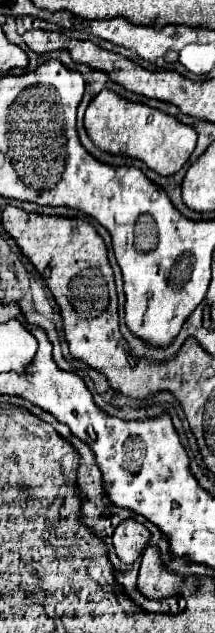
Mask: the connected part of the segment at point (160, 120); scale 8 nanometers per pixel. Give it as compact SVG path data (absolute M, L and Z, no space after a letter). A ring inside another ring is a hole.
M101 90L91 100L85 112L85 130L93 144L103 152L137 158L161 176L171 176L179 172L189 160L197 142L197 132L181 124L177 118L149 108L141 102L123 100L113 90Z

